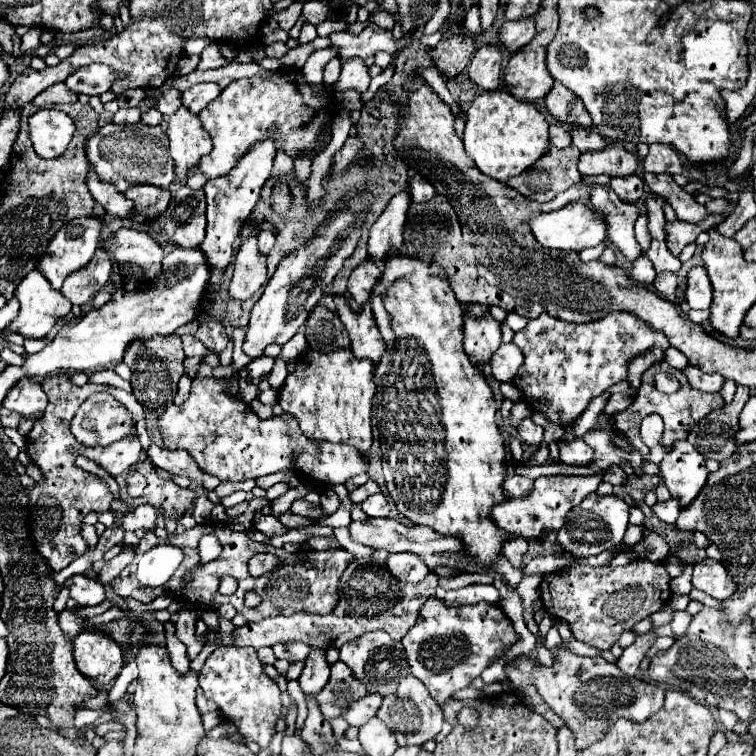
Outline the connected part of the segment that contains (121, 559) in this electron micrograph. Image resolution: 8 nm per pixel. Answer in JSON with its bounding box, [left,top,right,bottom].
[97,546,135,586]

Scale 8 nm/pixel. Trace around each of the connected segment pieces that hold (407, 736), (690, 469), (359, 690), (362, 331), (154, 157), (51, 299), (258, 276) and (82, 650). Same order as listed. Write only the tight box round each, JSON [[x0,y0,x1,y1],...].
[[377,676,443,746],[661,440,709,508],[317,660,367,720],[335,296,387,366],[85,122,175,192],[5,270,71,340],[229,238,267,300],[73,630,123,686]]

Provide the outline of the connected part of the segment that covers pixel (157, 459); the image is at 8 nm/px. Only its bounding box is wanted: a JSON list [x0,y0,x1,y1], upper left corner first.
[147,444,219,492]

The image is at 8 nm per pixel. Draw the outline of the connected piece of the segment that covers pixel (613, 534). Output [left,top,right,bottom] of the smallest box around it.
[557,494,629,556]

